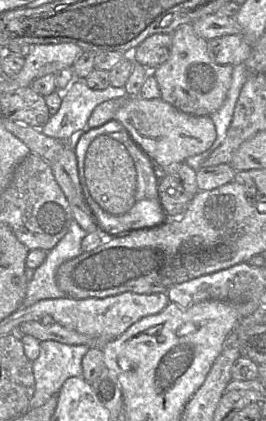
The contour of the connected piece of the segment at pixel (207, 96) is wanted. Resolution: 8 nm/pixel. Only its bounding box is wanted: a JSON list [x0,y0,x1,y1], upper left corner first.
[152,24,233,116]

